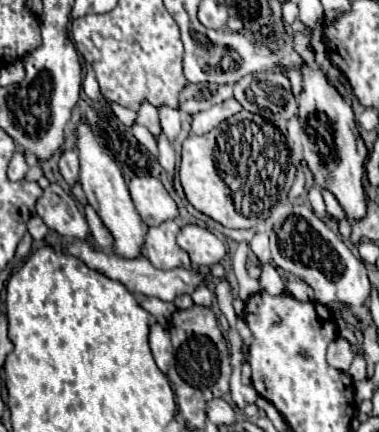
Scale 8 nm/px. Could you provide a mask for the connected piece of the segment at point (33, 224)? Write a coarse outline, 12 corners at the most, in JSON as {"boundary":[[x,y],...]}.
{"boundary":[[39,217],[29,219],[27,231],[39,243],[47,235],[47,225]]}

